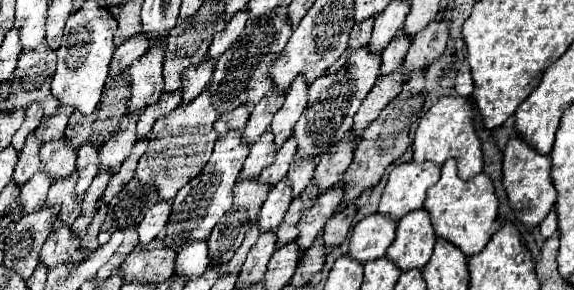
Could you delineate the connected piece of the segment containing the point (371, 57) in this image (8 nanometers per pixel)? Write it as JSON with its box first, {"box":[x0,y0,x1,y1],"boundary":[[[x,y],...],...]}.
{"box":[293,47,381,155],"boundary":[[[361,47],[349,55],[347,63],[339,71],[323,75],[311,83],[309,103],[293,131],[301,155],[319,155],[327,151],[331,145],[335,145],[335,141],[339,141],[347,133],[347,129],[353,127],[353,117],[361,107],[361,101],[367,97],[379,77],[379,67],[381,55],[373,53],[369,47]]]}

